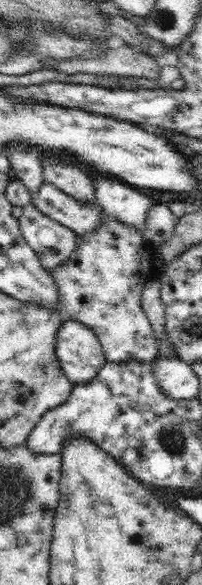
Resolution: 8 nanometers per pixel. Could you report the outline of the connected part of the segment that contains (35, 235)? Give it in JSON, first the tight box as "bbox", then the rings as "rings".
{"bbox":[17,202,77,273],"rings":[[[33,202],[22,207],[17,221],[26,243],[35,250],[43,269],[52,273],[76,252],[77,235],[43,214]]]}

